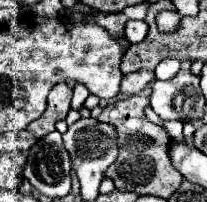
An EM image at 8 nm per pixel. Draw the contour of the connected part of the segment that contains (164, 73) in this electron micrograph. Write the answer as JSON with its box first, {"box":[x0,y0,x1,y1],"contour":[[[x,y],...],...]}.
{"box":[155,58,179,80],"contour":[[[167,58],[167,60],[161,60],[159,62],[159,66],[155,68],[155,76],[159,78],[159,80],[171,80],[177,72],[179,72],[179,60],[175,60],[175,58]]]}

